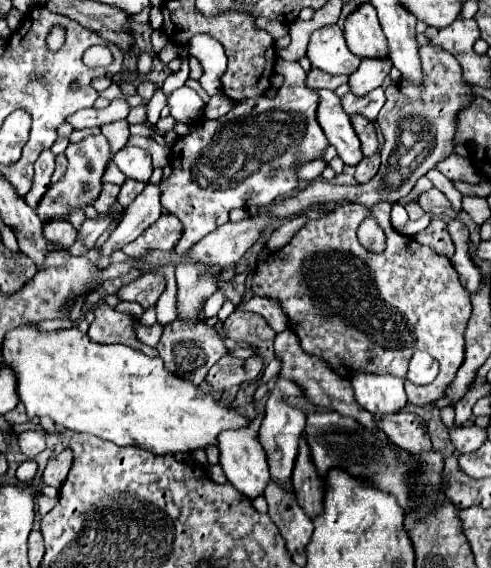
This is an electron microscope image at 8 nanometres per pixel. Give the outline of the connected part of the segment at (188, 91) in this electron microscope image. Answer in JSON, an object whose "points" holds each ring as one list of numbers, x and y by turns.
{"points":[[182,86,172,92,168,98,170,114,182,124,194,124,204,116,204,102,202,98,188,86]]}

